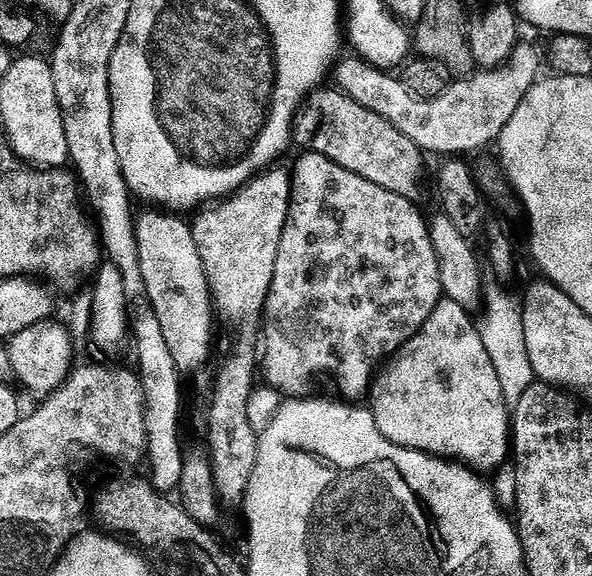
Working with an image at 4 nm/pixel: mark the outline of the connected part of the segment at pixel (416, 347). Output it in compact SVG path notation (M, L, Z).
M439 300L421 330L398 353L389 357L373 377L368 389L368 407L380 434L402 448L463 462L478 470L498 468L505 460L507 463L512 448L512 420L502 397L504 386L470 316L460 302Z

